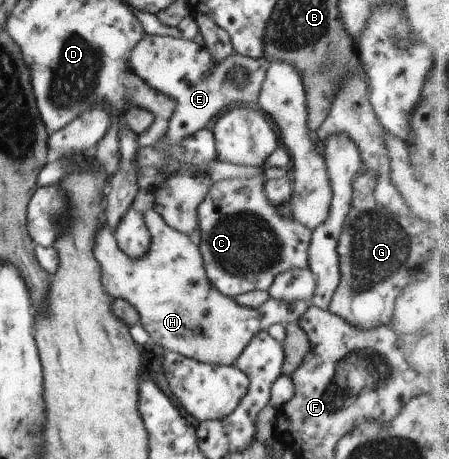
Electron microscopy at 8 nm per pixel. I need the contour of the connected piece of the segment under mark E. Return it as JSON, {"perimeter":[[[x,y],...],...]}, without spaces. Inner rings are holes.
{"perimeter":[[[146,35],[132,49],[129,63],[133,72],[138,75],[150,88],[174,98],[176,110],[168,122],[168,130],[164,138],[154,148],[168,148],[182,142],[198,130],[206,129],[209,122],[220,116],[235,105],[257,106],[257,100],[268,72],[270,61],[266,58],[248,58],[236,52],[231,52],[220,64],[214,64],[212,52],[199,39],[188,40],[173,36]],[[232,68],[244,68],[248,72],[246,84],[236,84],[228,72]]]}

